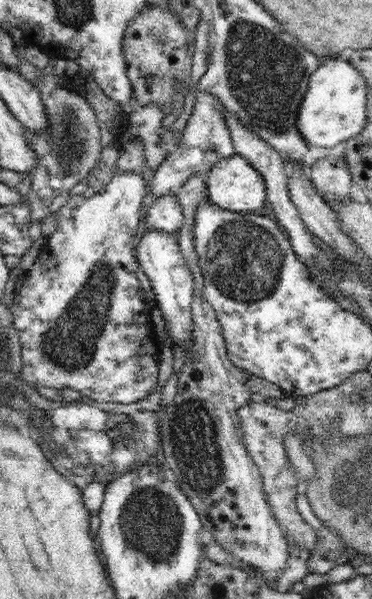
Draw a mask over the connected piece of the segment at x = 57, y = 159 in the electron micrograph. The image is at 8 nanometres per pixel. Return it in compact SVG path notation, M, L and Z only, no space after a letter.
M52 74L42 78L37 87L47 111L48 135L45 137L42 134L32 134L28 130L25 132L27 143L37 156L36 166L30 174L30 192L24 197L29 204L30 224L47 218L50 205L56 196L69 192L79 182L86 182L90 170L98 166L102 150L96 113L86 98L72 90L61 77Z

